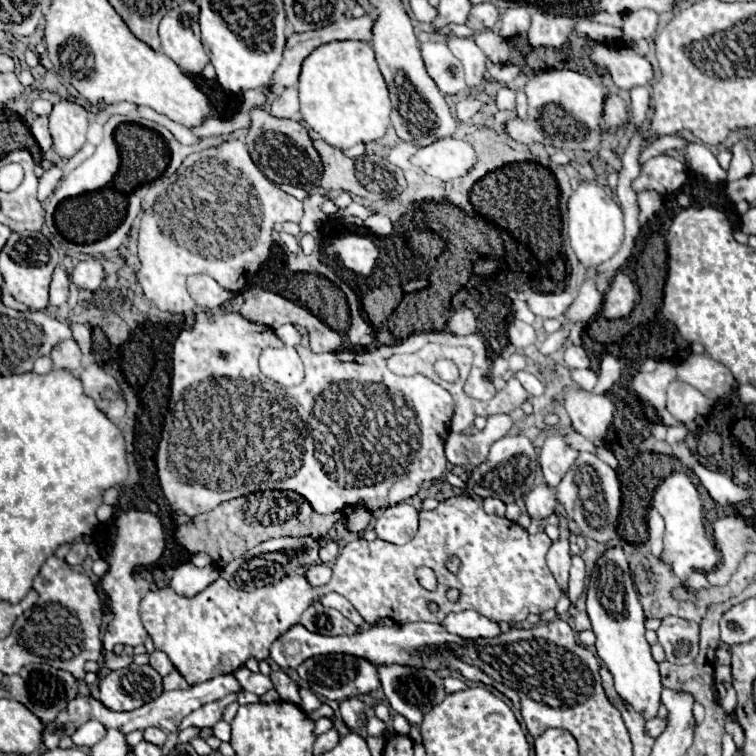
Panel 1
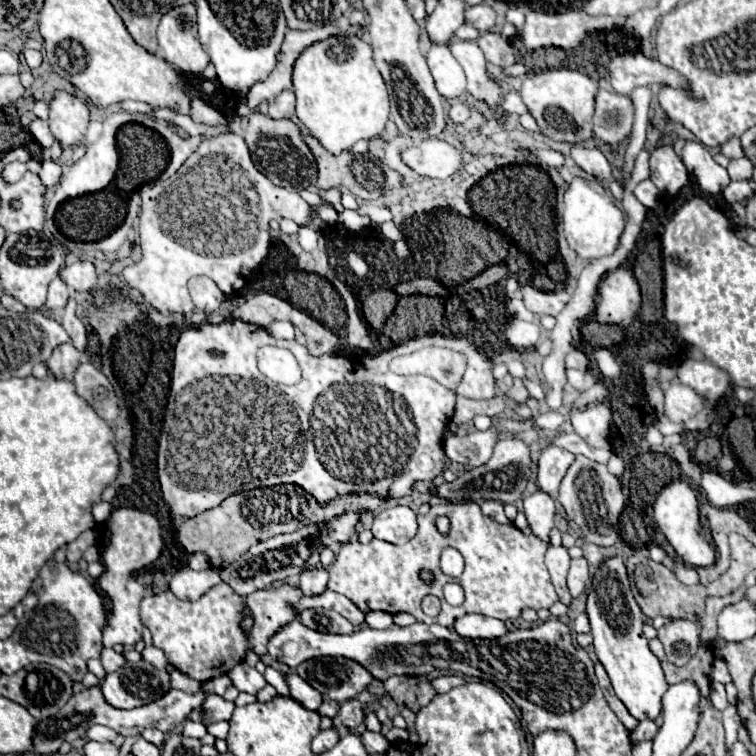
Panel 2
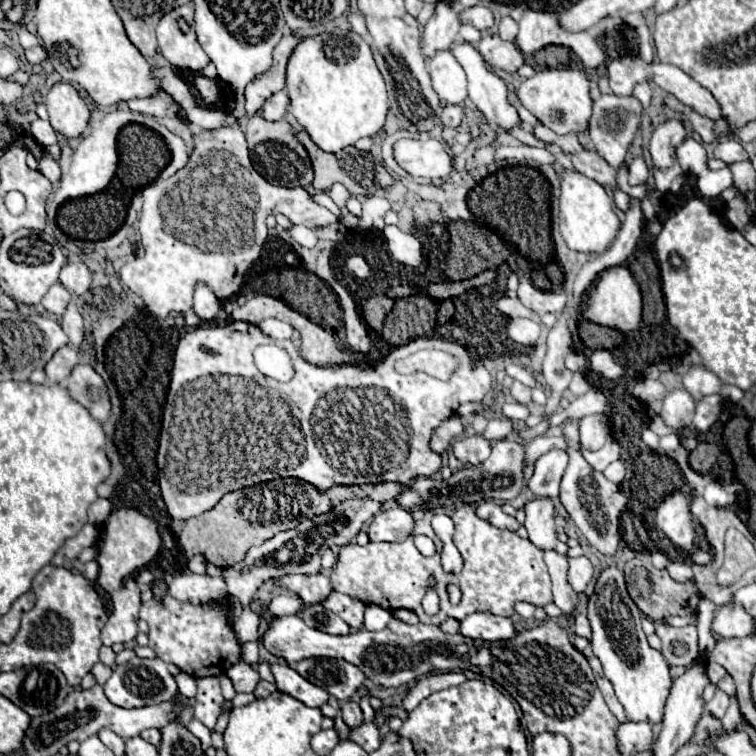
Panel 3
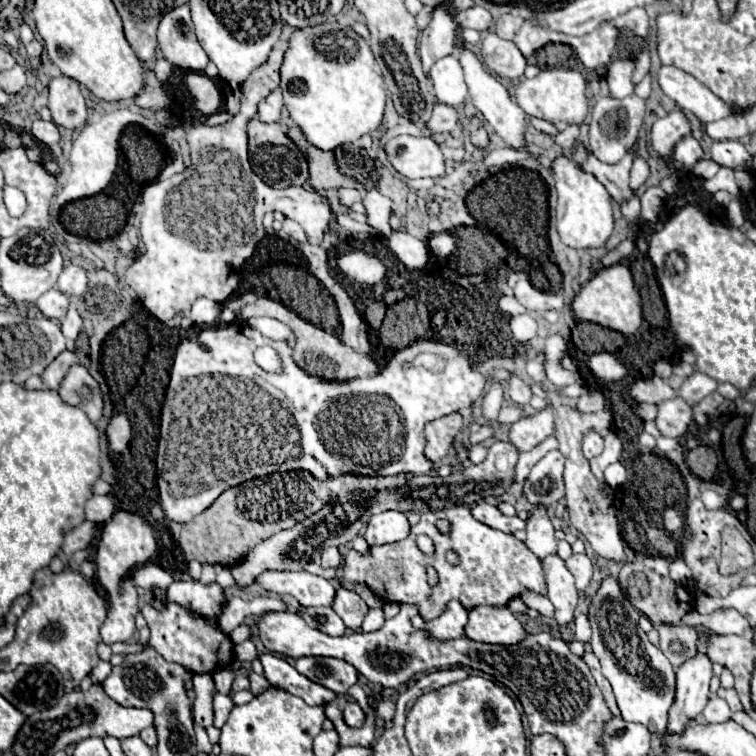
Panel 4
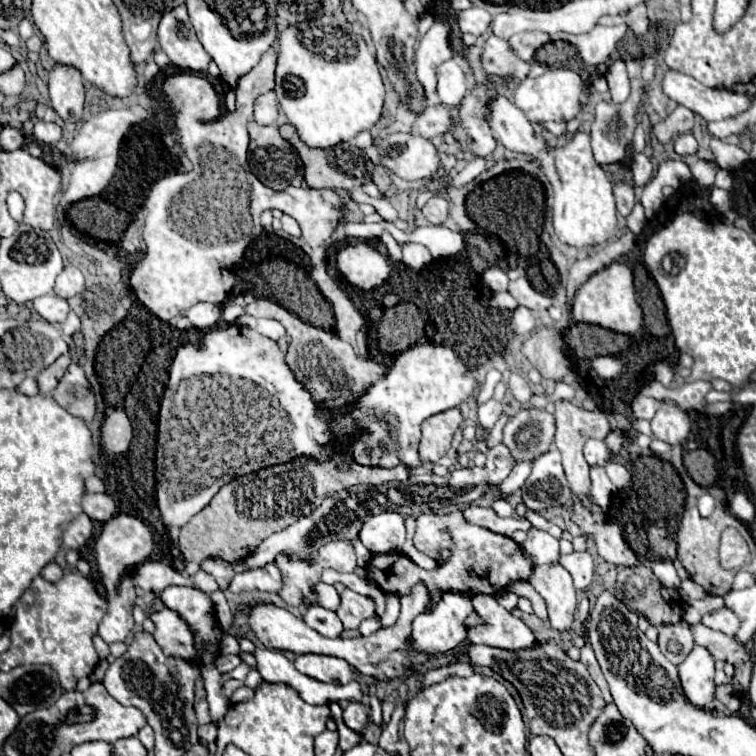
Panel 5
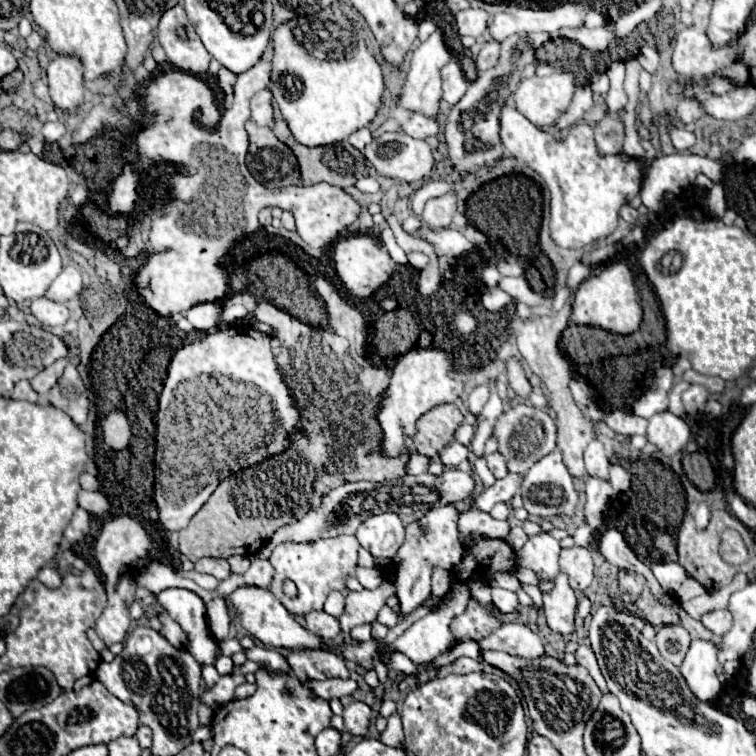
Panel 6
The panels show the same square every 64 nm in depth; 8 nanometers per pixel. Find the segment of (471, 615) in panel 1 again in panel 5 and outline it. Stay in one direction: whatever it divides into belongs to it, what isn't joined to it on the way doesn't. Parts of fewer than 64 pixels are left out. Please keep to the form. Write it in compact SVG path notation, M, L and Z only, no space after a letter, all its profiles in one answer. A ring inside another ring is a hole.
M476 596L476 600L472 600L472 606L474 612L482 618L482 624L468 628L470 642L506 650L520 650L536 644L530 628L504 606L500 606L494 598Z

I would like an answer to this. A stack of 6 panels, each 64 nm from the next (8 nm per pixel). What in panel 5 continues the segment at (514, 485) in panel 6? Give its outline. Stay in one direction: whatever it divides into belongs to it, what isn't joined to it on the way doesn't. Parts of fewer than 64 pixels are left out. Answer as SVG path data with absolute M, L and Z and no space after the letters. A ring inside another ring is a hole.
M520 460L514 466L514 470L510 472L510 476L504 480L504 484L500 484L500 488L498 488L500 494L504 496L504 494L514 494L516 490L520 490L522 484L526 482L530 470L532 470L532 460Z

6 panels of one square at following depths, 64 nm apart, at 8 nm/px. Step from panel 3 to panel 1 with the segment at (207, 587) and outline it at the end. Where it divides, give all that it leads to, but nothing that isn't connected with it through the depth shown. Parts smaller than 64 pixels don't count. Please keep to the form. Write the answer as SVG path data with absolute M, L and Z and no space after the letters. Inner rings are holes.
M186 562L174 569L169 586L172 586L172 590L178 592L180 596L196 596L208 584L212 584L218 576L220 576L218 568L212 564L198 568L192 562Z

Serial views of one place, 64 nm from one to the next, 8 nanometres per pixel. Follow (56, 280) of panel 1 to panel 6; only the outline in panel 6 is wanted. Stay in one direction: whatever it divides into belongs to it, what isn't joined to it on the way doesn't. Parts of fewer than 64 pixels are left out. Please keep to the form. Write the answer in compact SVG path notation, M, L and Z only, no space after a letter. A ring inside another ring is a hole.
M44 296L44 298L36 298L36 300L32 302L30 310L32 310L32 314L40 320L40 324L50 326L50 328L60 326L60 324L62 324L62 318L64 318L64 314L66 314L66 312L62 312L60 302L54 302L54 300L46 298L46 296Z

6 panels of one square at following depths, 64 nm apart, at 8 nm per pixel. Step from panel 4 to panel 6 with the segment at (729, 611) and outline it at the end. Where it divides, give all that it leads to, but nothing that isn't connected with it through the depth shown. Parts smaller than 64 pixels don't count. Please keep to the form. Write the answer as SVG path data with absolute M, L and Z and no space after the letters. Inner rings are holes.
M712 610L712 612L704 614L700 622L702 622L708 630L712 630L712 632L716 632L716 634L726 634L726 632L732 628L734 618L732 618L730 610Z

